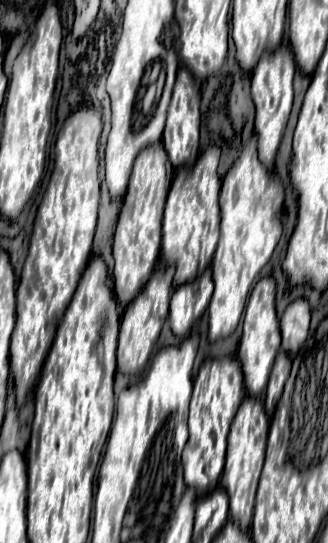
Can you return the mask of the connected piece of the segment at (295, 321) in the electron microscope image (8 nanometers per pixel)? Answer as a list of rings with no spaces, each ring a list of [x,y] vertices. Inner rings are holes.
[[[296,298],[290,302],[280,318],[282,330],[282,350],[294,354],[308,338],[310,330],[310,304],[306,298]]]

